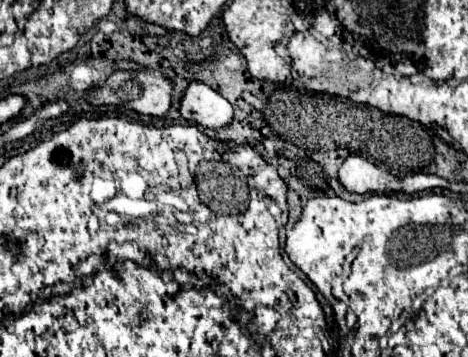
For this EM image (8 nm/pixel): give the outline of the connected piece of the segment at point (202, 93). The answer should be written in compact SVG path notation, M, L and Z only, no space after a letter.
M192 81L180 99L180 115L202 127L226 127L232 121L232 113L232 105L200 81Z

